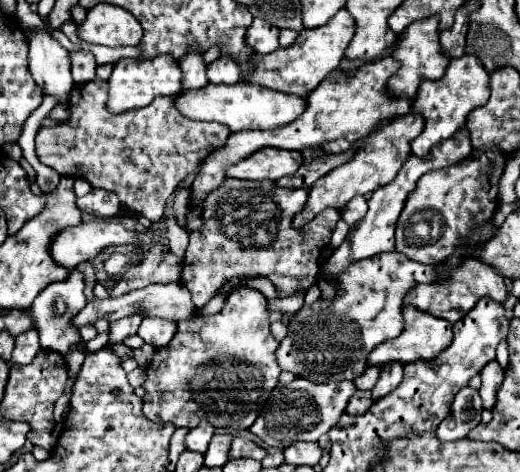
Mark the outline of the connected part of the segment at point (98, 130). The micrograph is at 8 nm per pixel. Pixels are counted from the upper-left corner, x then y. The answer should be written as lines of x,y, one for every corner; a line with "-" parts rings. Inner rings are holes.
94,78
88,84
76,84
68,100
72,112
70,120
38,130
36,156
60,176
82,176
94,188
116,192
126,208
146,216
150,222
158,222
166,200
196,172
212,150
226,144
230,130
224,124
196,122
180,116
168,96
152,100
148,108
136,108
132,112
122,112
120,116
108,112
106,102
106,80

